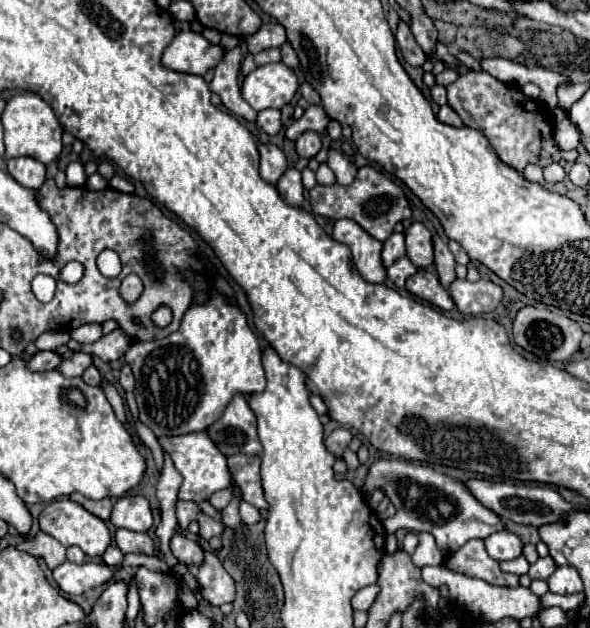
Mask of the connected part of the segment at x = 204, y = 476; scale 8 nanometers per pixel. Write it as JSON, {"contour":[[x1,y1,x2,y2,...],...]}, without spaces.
{"contour":[[205,432,197,434,183,434,183,436,165,436,159,438,161,448,171,456,175,468,183,476,183,484,179,490,181,500,195,500,195,502,205,502,209,496,217,490,223,490,231,484,231,474,227,470,227,460,225,456,217,450,217,446,211,442,211,438]]}

